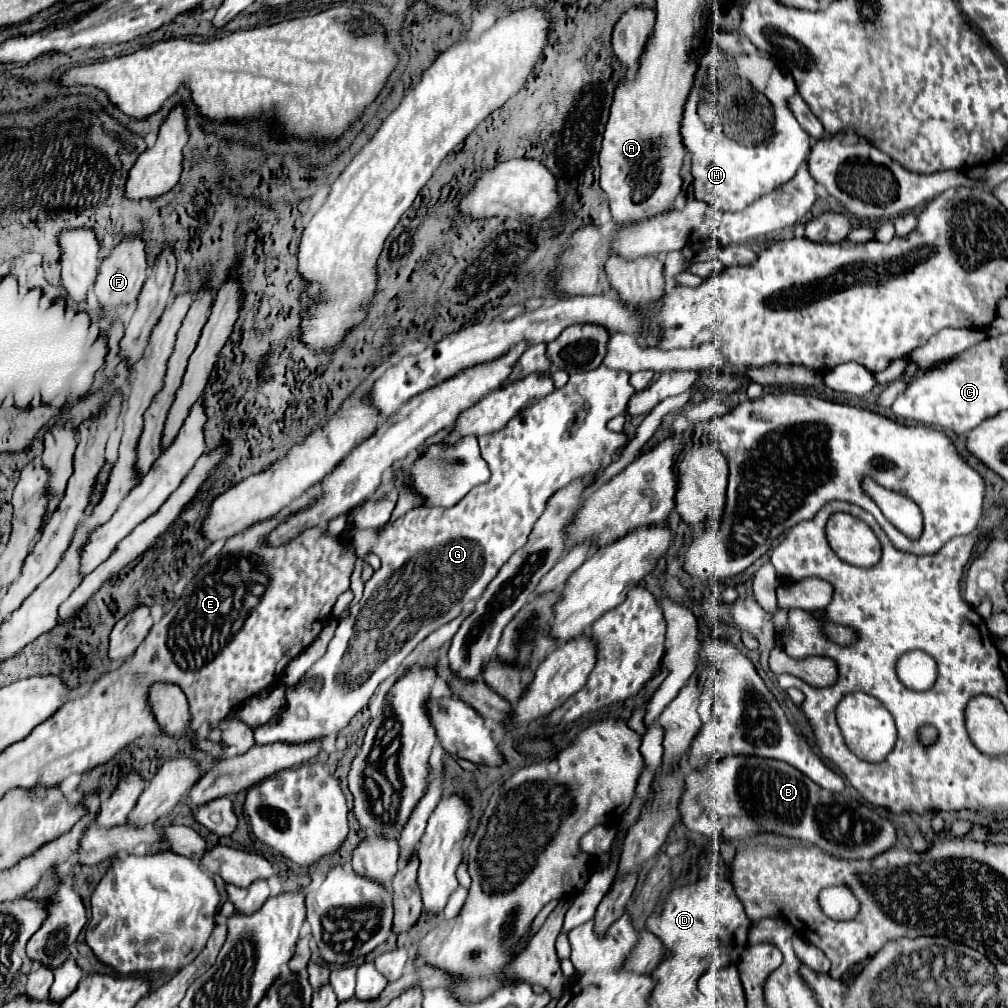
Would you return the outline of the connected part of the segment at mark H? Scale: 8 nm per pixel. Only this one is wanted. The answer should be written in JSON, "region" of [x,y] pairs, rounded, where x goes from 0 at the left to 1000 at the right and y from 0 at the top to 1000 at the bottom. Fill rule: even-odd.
{"region":[[[706,42],[692,63],[677,113],[677,143],[687,155],[688,194],[716,210],[738,208],[756,192],[772,187],[772,183],[780,183],[804,151],[804,135],[796,131],[780,105],[780,99],[790,93],[784,69],[774,67],[764,71],[764,83],[754,91],[726,67],[728,62],[724,62],[722,56],[712,63],[712,44]],[[708,71],[716,73],[710,75]],[[764,101],[768,111],[764,111]],[[764,123],[768,123],[768,133],[760,135]],[[748,135],[760,135],[760,139],[744,143]]]}

